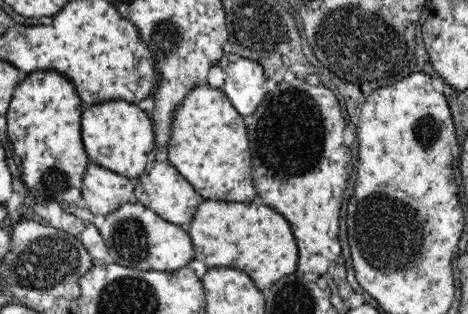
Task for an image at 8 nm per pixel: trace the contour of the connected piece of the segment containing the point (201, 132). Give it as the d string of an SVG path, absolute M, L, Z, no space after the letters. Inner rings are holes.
M208 84L190 89L175 111L167 161L205 200L247 202L255 197L249 139L243 119L224 92Z

